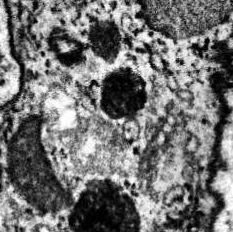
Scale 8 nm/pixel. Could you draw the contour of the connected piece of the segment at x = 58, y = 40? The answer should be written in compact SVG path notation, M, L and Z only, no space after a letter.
M52 37L50 43L52 43L54 51L58 53L58 57L64 61L76 61L80 55L80 49L82 49L76 41L72 41L68 37Z

